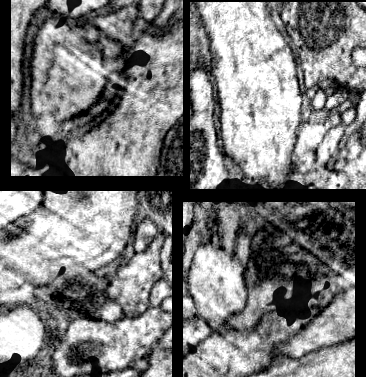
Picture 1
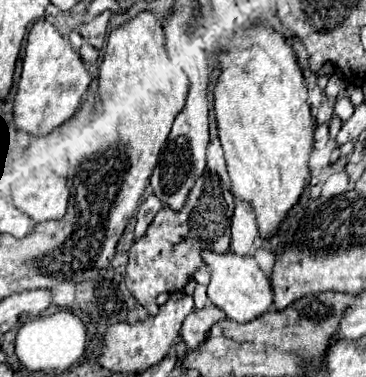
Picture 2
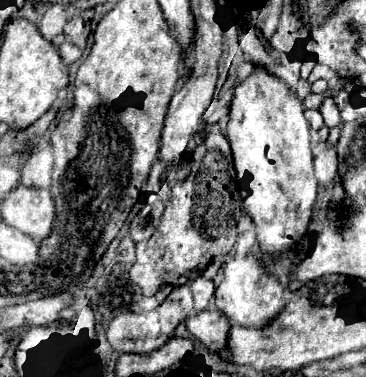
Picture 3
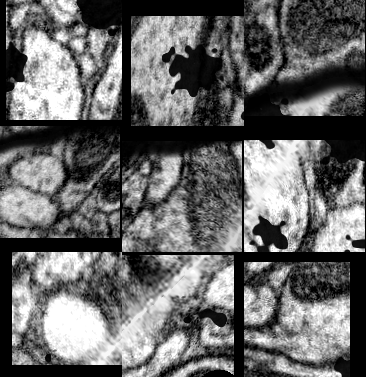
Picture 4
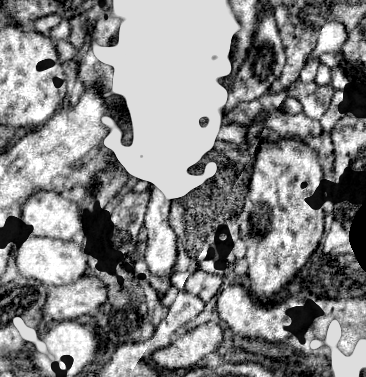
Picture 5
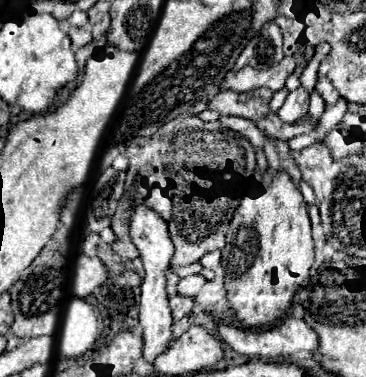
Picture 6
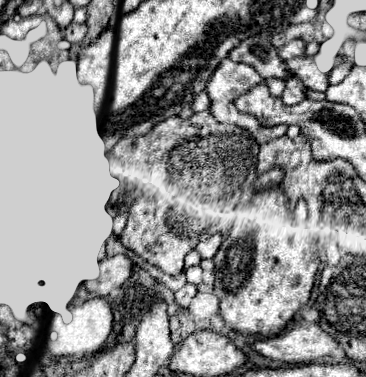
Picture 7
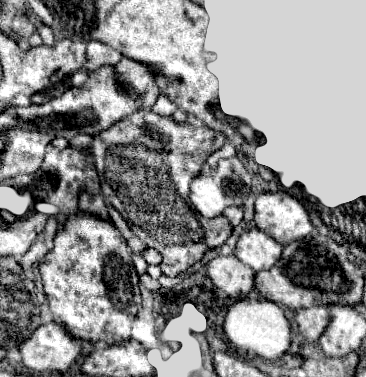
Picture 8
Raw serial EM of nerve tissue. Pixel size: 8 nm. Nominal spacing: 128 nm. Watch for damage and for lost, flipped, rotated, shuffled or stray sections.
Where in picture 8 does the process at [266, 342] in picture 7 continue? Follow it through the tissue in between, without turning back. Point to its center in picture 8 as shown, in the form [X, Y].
[50, 349]

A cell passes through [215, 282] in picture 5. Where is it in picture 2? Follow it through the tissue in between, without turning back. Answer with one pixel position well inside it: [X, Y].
[200, 294]

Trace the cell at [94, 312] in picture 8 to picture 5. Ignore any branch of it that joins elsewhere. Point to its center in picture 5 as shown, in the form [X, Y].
[283, 225]

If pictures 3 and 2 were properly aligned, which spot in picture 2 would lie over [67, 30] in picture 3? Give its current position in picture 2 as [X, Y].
[81, 29]

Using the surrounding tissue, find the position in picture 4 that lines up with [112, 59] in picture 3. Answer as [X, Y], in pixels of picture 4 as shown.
[137, 100]

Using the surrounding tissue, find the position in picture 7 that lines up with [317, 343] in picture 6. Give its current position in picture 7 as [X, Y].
[325, 343]

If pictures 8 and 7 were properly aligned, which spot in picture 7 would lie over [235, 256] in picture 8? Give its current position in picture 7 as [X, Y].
[118, 252]

